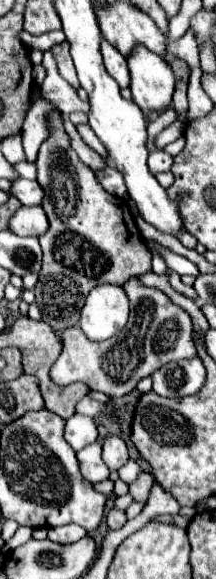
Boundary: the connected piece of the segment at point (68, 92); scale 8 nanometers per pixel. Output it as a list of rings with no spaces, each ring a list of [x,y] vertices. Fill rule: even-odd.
[[[51,51],[45,53],[43,57],[43,65],[47,69],[47,77],[41,85],[43,93],[57,103],[57,107],[63,111],[63,115],[69,115],[69,113],[75,113],[75,111],[83,111],[83,113],[89,113],[89,103],[81,101],[77,97],[77,91],[57,73],[57,65],[53,61],[53,55]]]

